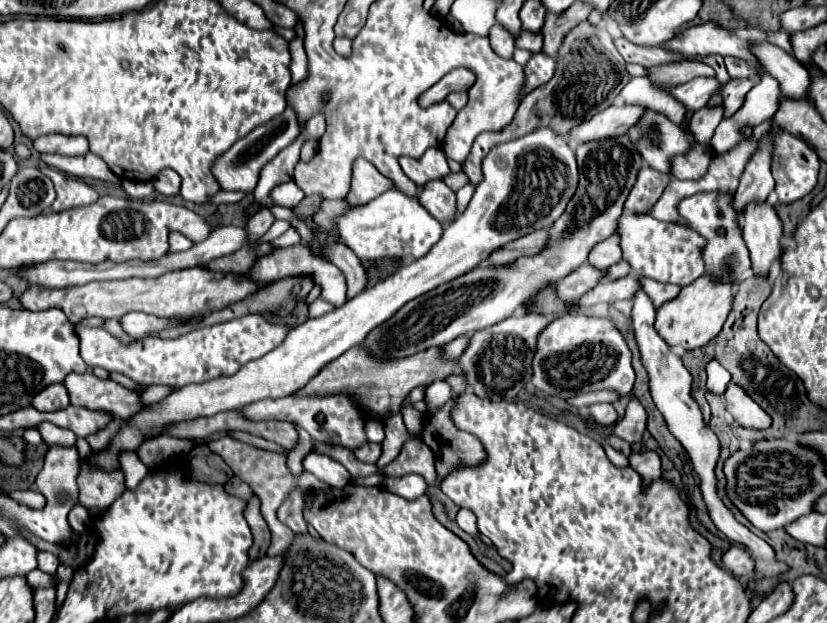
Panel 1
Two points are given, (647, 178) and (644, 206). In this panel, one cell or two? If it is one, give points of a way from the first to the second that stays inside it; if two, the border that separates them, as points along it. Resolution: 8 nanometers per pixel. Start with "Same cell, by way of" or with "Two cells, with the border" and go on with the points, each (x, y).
Same cell, by way of (640, 186), (646, 201)

